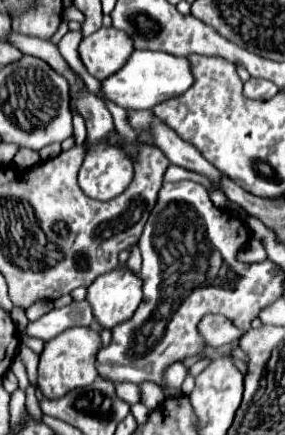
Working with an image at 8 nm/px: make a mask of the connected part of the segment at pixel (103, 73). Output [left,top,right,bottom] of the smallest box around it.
[79,28,133,80]

